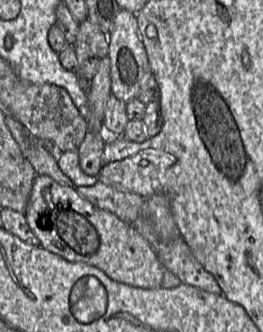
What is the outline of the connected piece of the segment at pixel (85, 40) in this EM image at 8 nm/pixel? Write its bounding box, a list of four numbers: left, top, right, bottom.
[73,18,108,74]

